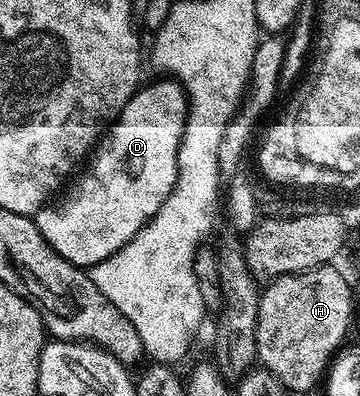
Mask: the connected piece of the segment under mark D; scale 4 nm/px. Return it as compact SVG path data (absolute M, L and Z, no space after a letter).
M161 77L158 83L148 83L137 88L120 115L109 124L88 160L89 168L87 163L80 172L81 180L60 196L61 204L58 207L46 205L37 210L35 222L39 233L55 253L77 267L94 267L99 261L123 249L123 245L152 219L163 201L167 201L175 185L177 154L185 128L185 116L189 113L189 101L184 87L172 77Z

